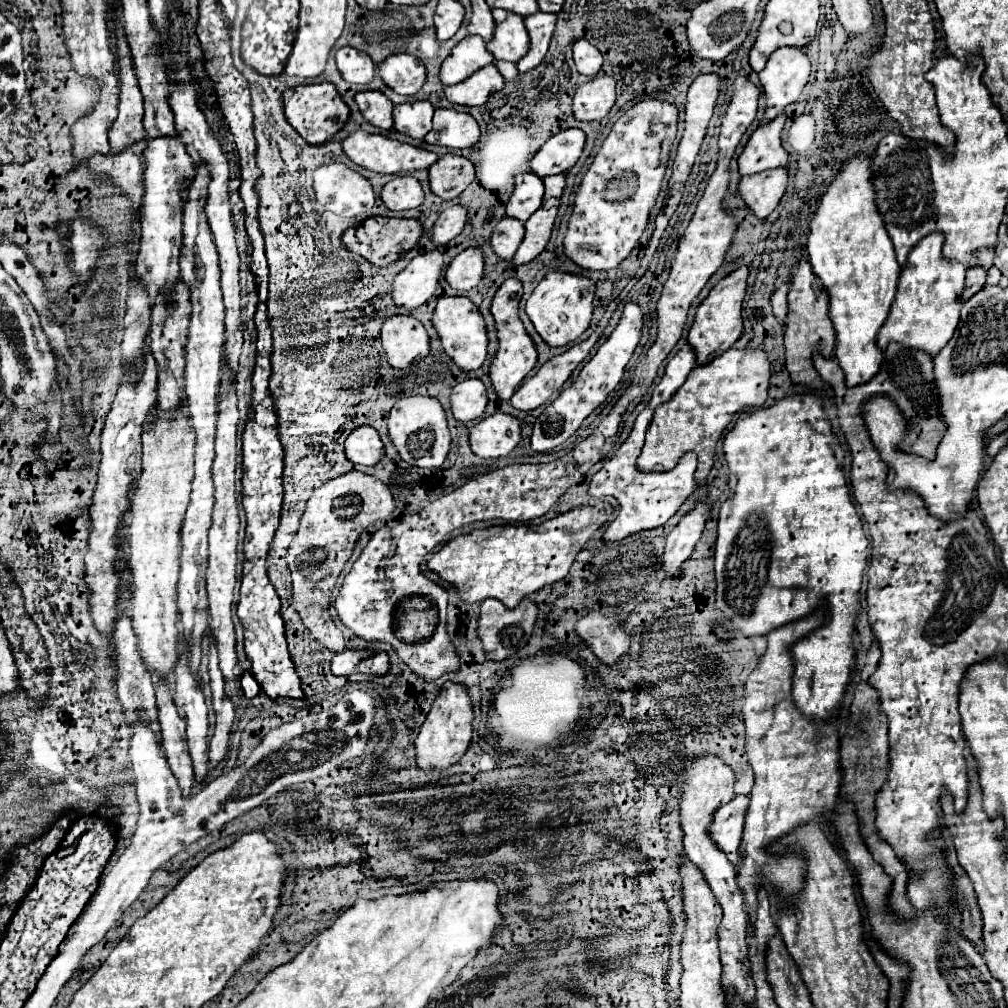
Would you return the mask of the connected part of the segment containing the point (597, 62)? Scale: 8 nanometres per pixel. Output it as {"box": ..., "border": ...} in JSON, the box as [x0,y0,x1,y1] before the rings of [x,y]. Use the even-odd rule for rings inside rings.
{"box":[573,38,603,76],"border":[[[583,38],[573,44],[573,60],[579,74],[585,76],[595,76],[601,70],[601,62],[603,62],[601,52]]]}

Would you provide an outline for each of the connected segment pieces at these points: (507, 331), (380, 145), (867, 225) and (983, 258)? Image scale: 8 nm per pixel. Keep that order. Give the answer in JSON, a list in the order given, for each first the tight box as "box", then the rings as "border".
[{"box":[489,278,537,400],"border":[[[509,278],[509,280],[505,280],[501,284],[501,288],[495,292],[493,302],[491,302],[491,314],[493,314],[493,320],[495,320],[499,348],[497,348],[497,352],[495,352],[493,360],[491,360],[489,378],[491,378],[491,384],[495,388],[495,394],[501,400],[509,400],[513,396],[519,382],[533,370],[533,366],[537,362],[537,350],[533,346],[533,340],[525,332],[525,326],[523,326],[523,322],[519,320],[519,314],[517,314],[521,294],[523,294],[521,282],[517,278]]]},{"box":[341,130,437,174],"border":[[[357,130],[353,134],[349,134],[347,138],[343,138],[341,142],[345,156],[355,162],[361,168],[367,168],[371,172],[377,174],[397,174],[397,172],[413,172],[413,170],[423,170],[429,168],[433,162],[437,162],[437,154],[429,152],[429,150],[421,150],[409,144],[401,144],[397,140],[391,140],[387,136],[381,134],[367,134],[363,130]]]},{"box":[807,152,901,386],"border":[[[863,152],[853,156],[827,186],[809,222],[807,254],[813,272],[829,292],[829,318],[835,326],[835,358],[845,370],[847,386],[865,384],[877,374],[883,360],[875,338],[889,314],[901,272],[891,238],[883,230],[883,218],[875,210],[871,156]]]},{"box":[975,248,995,268],"border":[[[981,248],[979,252],[975,252],[975,258],[977,258],[975,266],[981,266],[981,268],[993,266],[993,250],[995,248]]]}]

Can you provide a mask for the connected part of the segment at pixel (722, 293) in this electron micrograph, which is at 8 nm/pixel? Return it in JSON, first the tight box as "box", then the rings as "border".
{"box":[689,268,749,364],"border":[[[737,268],[735,272],[731,272],[729,276],[725,276],[723,280],[717,282],[717,286],[709,292],[709,296],[701,302],[701,306],[697,308],[697,316],[695,322],[689,330],[689,346],[695,352],[695,364],[707,364],[713,358],[721,356],[725,350],[729,350],[741,336],[743,332],[743,320],[741,320],[741,304],[745,298],[745,288],[747,288],[747,276],[749,276],[749,268]]]}

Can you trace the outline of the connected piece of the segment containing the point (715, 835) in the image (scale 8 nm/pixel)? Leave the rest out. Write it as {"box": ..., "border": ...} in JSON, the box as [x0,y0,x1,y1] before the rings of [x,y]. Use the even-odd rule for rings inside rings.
{"box":[709,796,747,866],"border":[[[735,796],[729,804],[721,806],[715,814],[715,822],[711,822],[709,832],[711,840],[727,854],[733,866],[739,864],[739,842],[743,836],[743,822],[747,812],[747,796]]]}

